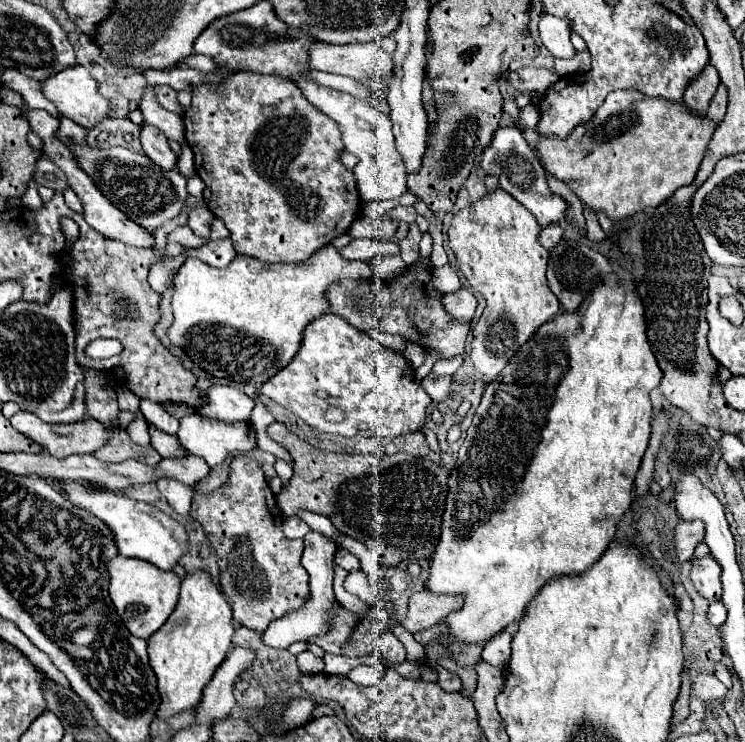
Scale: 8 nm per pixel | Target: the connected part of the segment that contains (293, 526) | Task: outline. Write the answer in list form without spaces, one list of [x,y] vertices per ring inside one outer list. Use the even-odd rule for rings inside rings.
[[[289,517],[283,523],[283,531],[285,531],[287,539],[303,539],[311,531],[311,527],[299,517]]]

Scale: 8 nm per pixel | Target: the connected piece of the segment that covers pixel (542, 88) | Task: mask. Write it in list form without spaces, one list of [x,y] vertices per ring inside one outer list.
[[[523,67],[517,71],[507,71],[505,77],[519,93],[531,93],[531,91],[545,93],[559,79],[555,71],[537,69],[537,67]]]

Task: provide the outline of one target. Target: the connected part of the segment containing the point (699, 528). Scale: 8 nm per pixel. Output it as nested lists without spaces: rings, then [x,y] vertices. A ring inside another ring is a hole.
[[[679,521],[679,525],[675,527],[675,537],[673,537],[673,545],[675,545],[675,563],[683,565],[685,561],[689,561],[693,557],[695,547],[703,541],[703,525],[699,525],[699,521]]]

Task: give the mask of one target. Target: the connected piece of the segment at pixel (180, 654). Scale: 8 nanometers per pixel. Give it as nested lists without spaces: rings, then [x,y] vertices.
[[[191,573],[181,581],[181,595],[175,611],[147,641],[149,665],[157,677],[157,691],[161,697],[161,705],[155,713],[157,719],[169,719],[197,707],[203,687],[211,681],[215,669],[231,649],[231,637],[235,631],[231,619],[231,607],[205,573]]]

